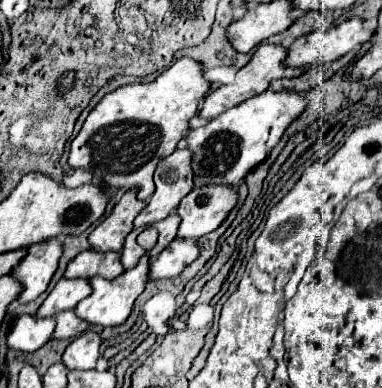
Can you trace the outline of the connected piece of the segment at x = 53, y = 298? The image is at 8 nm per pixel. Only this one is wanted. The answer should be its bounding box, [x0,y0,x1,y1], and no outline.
[35,278,91,318]

